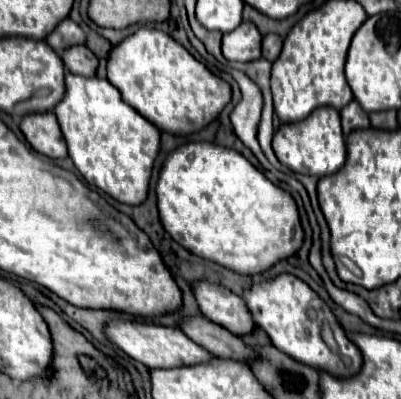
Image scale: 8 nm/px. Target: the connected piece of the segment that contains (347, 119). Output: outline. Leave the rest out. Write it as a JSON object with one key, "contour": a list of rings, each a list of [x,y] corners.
{"contour":[[[352,100],[346,108],[340,110],[340,118],[342,118],[344,136],[348,136],[348,132],[352,132],[352,130],[366,130],[366,128],[370,128],[368,114],[360,108],[360,104],[356,100]]]}

